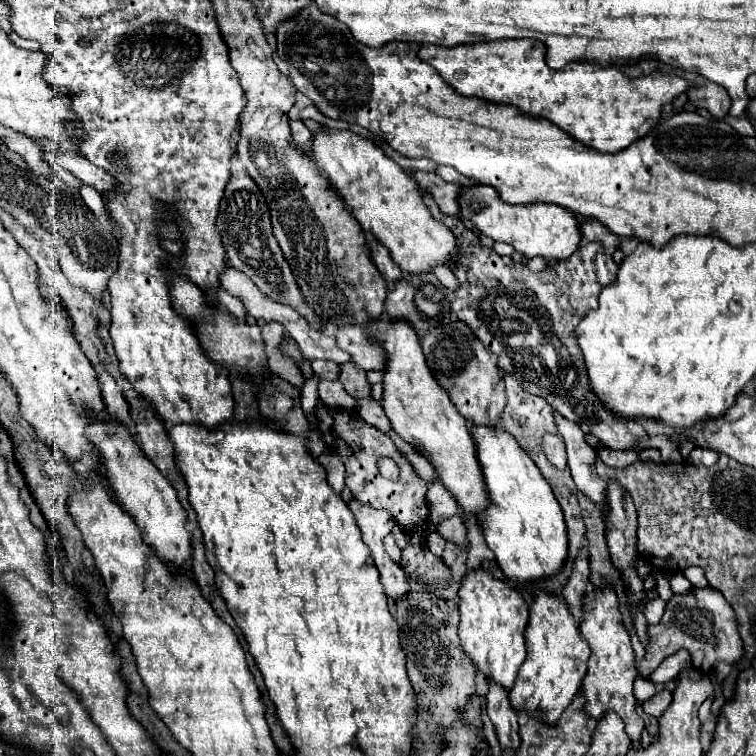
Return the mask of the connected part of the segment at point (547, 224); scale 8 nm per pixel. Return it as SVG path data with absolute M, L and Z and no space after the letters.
M477 185L473 189L465 189L459 197L461 215L471 219L475 227L499 243L509 243L515 251L519 251L525 259L543 257L547 263L563 261L571 257L571 253L581 247L581 225L573 211L557 207L557 205L509 205L501 199L497 189L489 185Z

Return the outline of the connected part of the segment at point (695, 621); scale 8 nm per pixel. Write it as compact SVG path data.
M693 587L687 595L675 595L667 603L661 623L649 627L649 637L651 645L647 647L647 653L639 665L643 677L649 677L649 673L653 673L665 657L677 653L679 649L689 651L693 667L703 673L709 673L717 661L735 663L743 657L743 641L739 637L737 615L733 607L725 601L721 591L717 591L715 587Z

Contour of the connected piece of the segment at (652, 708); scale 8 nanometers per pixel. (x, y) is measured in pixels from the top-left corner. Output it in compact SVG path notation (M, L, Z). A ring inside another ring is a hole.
M659 691L659 693L655 693L651 699L647 699L647 701L643 701L643 711L647 713L647 715L653 715L653 717L661 717L661 713L671 705L671 695L663 695L663 691Z

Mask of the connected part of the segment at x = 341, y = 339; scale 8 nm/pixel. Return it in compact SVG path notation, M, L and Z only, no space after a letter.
M341 327L337 333L337 345L353 355L353 363L365 371L385 367L385 349L381 349L379 343L363 331L363 327Z

